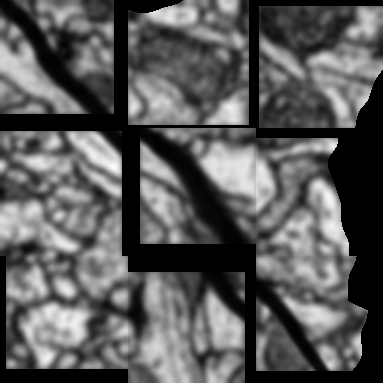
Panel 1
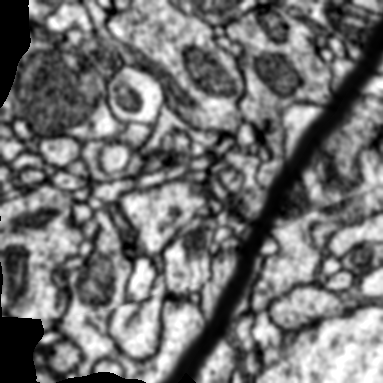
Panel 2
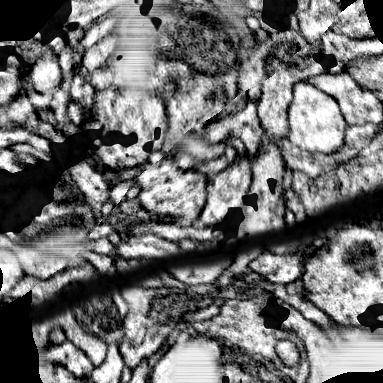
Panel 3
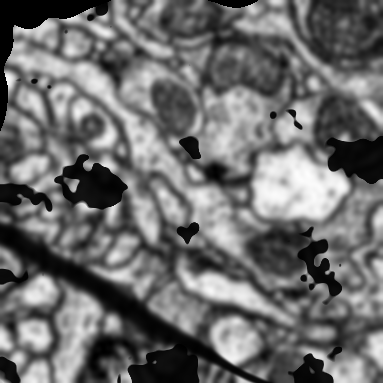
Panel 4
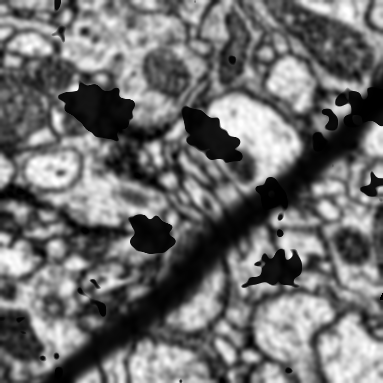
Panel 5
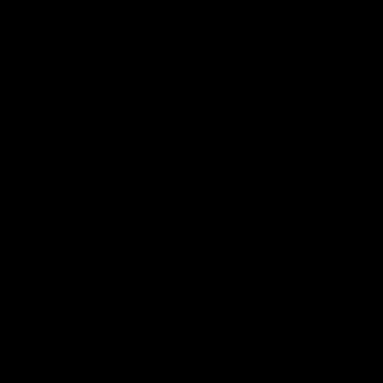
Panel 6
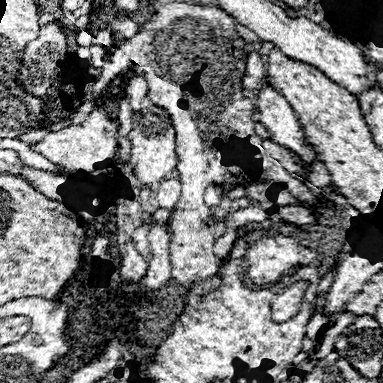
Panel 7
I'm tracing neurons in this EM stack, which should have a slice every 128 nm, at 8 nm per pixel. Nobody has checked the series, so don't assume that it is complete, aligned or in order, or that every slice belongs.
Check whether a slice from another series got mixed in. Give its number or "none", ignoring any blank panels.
7

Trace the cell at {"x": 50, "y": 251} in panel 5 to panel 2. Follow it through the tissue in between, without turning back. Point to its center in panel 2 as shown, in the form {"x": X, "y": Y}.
{"x": 97, "y": 293}

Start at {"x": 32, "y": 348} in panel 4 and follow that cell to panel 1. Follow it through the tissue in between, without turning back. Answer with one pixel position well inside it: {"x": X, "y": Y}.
{"x": 48, "y": 330}

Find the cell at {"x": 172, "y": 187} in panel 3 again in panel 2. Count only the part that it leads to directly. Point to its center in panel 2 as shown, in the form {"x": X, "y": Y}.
{"x": 231, "y": 179}

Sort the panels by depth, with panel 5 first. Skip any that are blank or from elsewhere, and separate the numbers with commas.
5, 2, 4, 1, 3

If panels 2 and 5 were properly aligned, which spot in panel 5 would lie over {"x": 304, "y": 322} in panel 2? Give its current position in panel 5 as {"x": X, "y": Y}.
{"x": 283, "y": 327}

